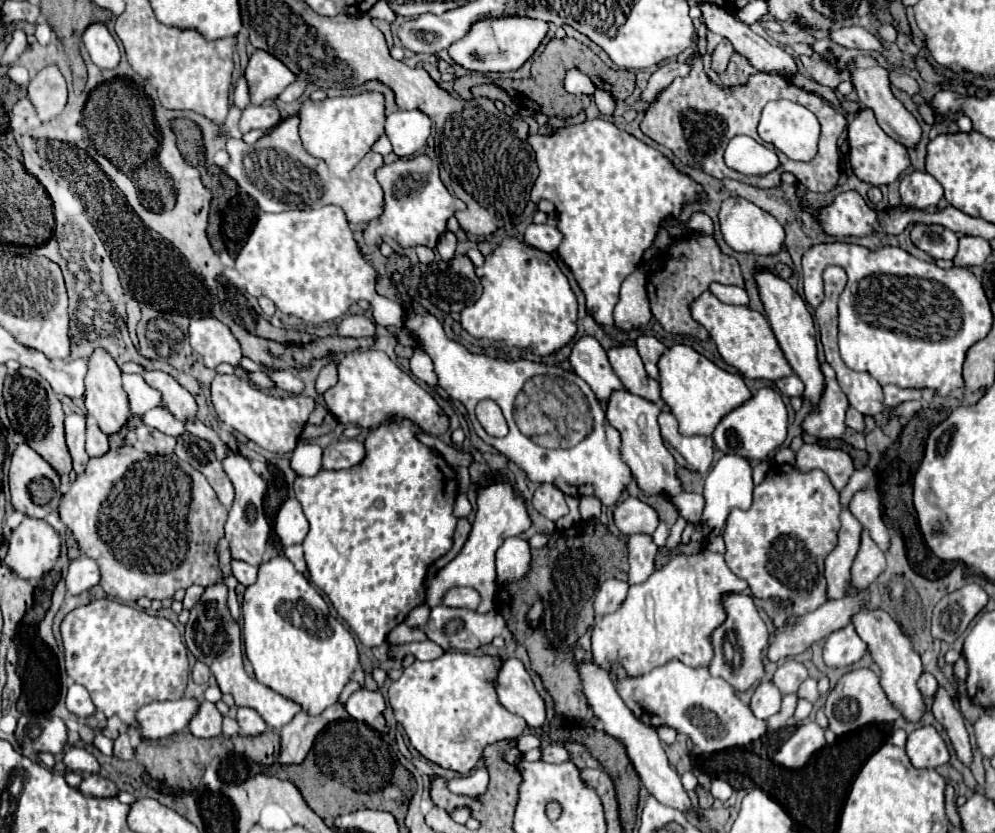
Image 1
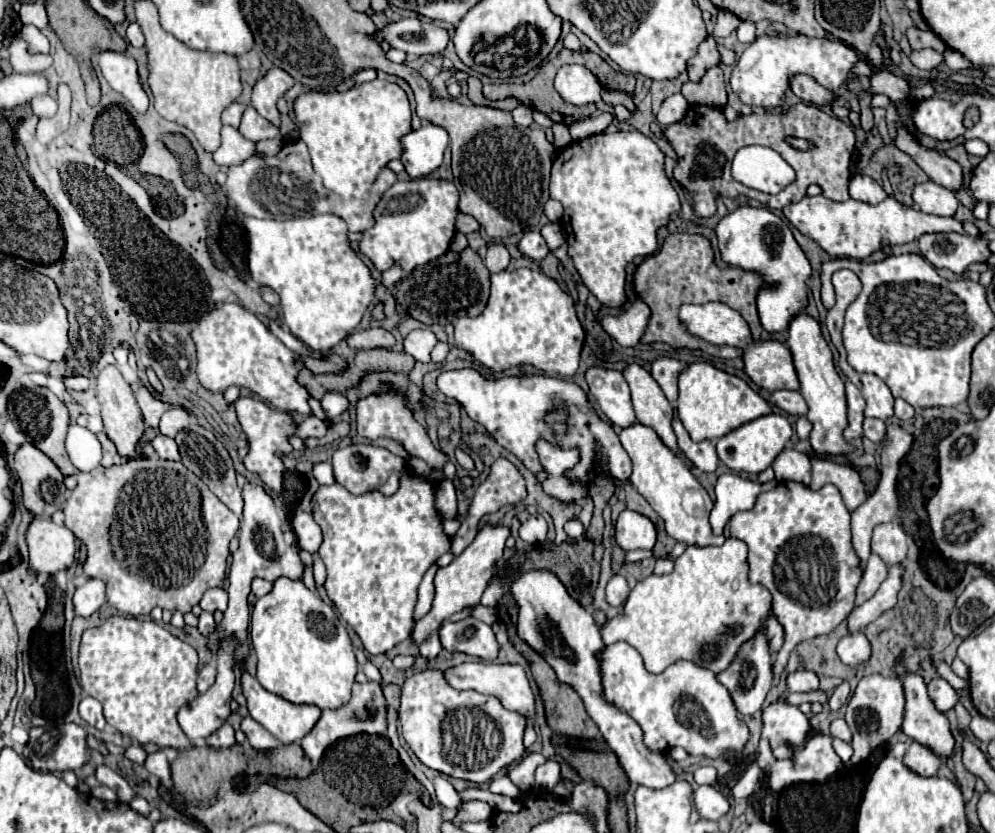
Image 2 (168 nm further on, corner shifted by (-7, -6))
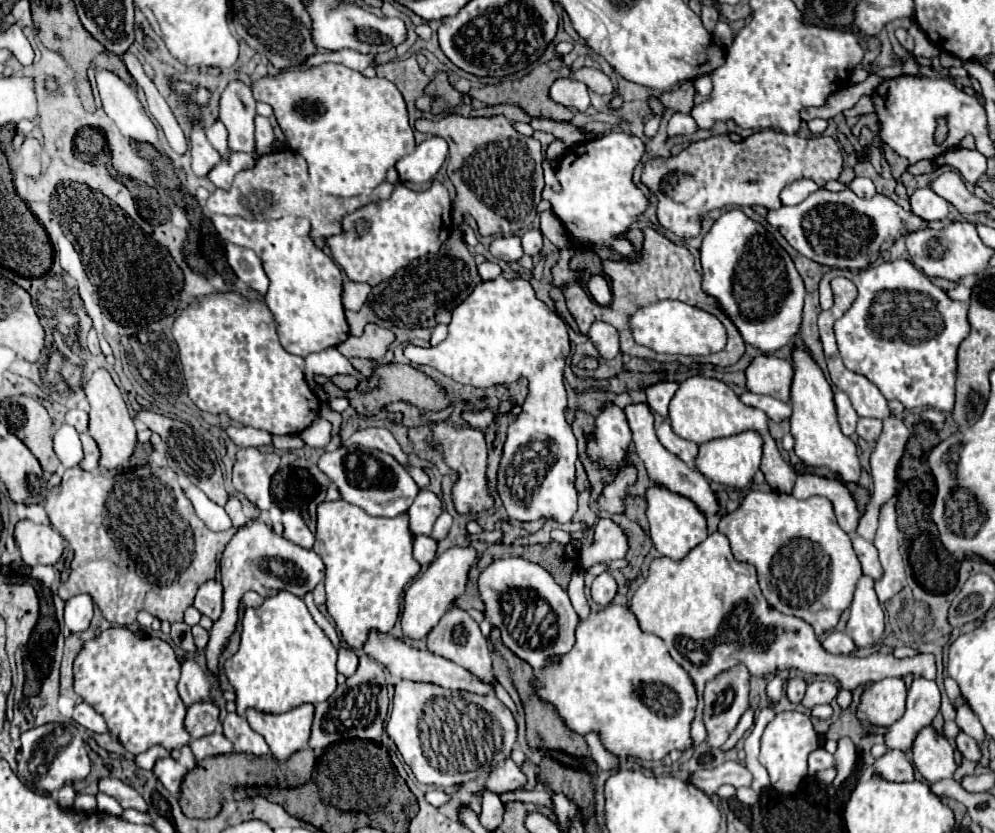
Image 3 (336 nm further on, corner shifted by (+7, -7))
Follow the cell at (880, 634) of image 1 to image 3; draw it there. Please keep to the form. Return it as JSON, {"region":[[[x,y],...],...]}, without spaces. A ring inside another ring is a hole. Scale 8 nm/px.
{"region":[[[924,726],[918,732],[910,748],[910,758],[930,784],[944,778],[952,778],[956,770],[954,750],[950,742],[932,726]]]}

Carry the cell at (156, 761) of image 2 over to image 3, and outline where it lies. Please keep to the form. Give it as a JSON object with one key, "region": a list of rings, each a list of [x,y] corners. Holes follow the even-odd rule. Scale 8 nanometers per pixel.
{"region":[[[160,758],[160,760],[156,760],[152,772],[154,772],[154,776],[156,776],[174,796],[178,796],[180,780],[182,780],[182,776],[188,772],[188,768],[184,768],[182,764],[178,764],[174,758]]]}

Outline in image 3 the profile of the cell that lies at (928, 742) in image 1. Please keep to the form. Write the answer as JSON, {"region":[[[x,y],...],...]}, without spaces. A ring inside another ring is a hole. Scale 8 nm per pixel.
{"region":[[[890,750],[876,760],[876,772],[892,782],[910,782],[914,780],[914,766],[902,750]]]}

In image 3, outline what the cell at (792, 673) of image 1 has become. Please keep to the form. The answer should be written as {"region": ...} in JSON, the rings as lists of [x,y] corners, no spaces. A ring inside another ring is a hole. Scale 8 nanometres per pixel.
{"region":[[[788,678],[786,682],[786,694],[790,698],[790,702],[800,702],[804,698],[806,692],[806,682],[802,678]]]}

